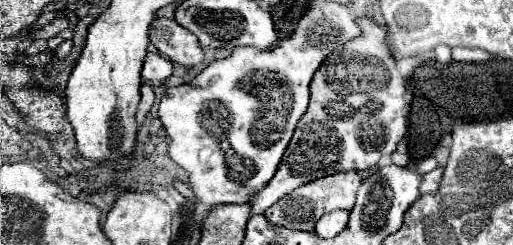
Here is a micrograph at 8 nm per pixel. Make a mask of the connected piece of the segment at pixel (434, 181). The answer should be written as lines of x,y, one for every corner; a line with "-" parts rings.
434,168
432,172
424,174
424,180
420,184
420,194
428,194
428,192
436,192
438,186
440,186
440,180
442,180
442,172
444,168

